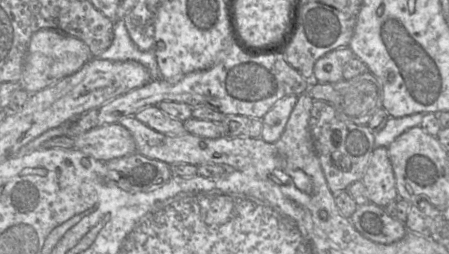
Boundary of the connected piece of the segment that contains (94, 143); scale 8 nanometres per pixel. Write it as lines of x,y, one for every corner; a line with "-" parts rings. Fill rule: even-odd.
119,123
96,127
72,138
75,149
102,162
136,153
133,136

